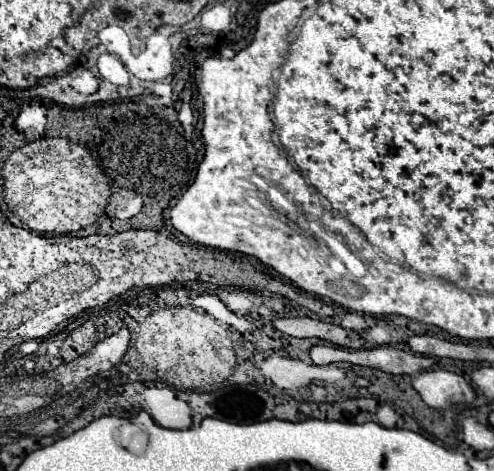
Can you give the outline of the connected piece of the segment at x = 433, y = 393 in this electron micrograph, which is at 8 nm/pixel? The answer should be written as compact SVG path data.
M436 368L420 372L414 378L414 388L422 400L436 410L444 410L452 404L468 404L476 398L474 388L464 380L464 376Z

